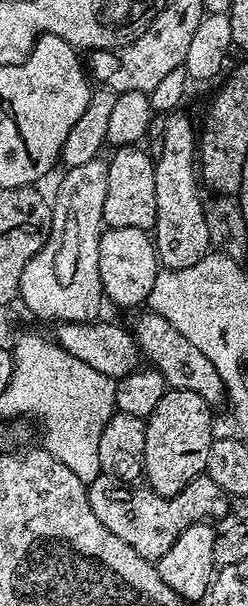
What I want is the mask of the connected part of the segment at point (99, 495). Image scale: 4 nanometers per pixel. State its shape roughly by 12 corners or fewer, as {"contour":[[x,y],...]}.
{"contour":[[103,475],[96,519],[136,555],[162,558],[188,526],[230,513],[205,475],[171,497]]}

